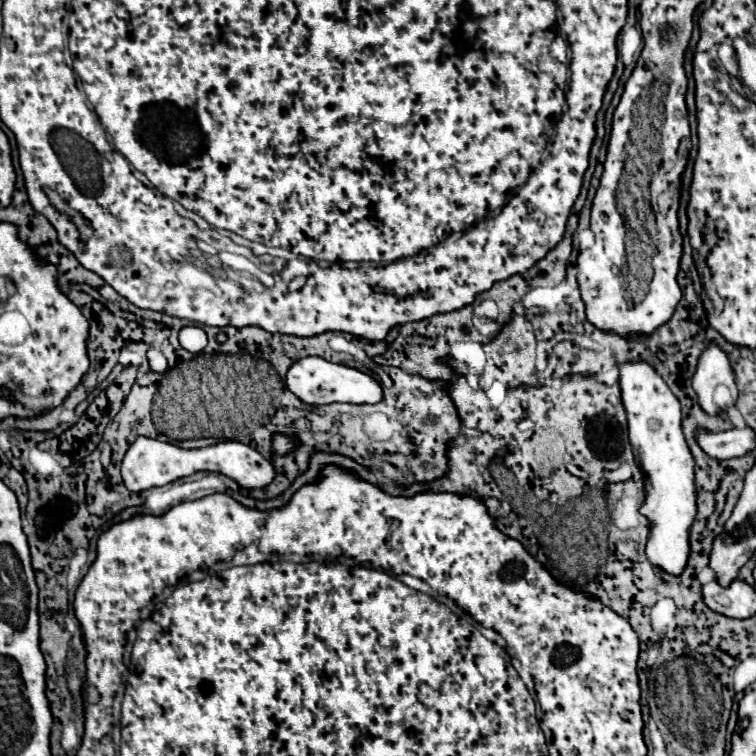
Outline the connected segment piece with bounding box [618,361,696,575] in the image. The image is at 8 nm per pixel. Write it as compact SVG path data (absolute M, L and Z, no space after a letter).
M624 361L618 369L622 403L628 415L630 443L636 463L646 477L646 503L640 509L640 513L652 523L646 557L652 565L658 565L666 573L680 575L688 561L688 529L696 515L694 457L682 435L680 403L650 363Z

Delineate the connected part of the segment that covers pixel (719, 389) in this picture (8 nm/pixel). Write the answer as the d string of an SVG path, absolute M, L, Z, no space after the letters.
M714 341L708 343L698 359L692 387L698 395L700 407L710 415L720 413L728 405L734 405L738 397L736 377L728 353L722 351Z

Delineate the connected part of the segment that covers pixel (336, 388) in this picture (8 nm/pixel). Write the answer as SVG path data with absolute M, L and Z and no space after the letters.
M304 357L296 361L288 375L286 375L286 387L306 405L320 405L320 401L340 401L340 403L378 403L382 401L382 389L380 385L366 373L330 363L322 357Z

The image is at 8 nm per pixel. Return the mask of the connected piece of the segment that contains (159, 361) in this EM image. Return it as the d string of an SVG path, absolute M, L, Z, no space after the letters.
M148 349L148 363L150 363L150 369L154 371L154 373L164 373L166 369L168 369L168 363L166 363L166 357L160 353L160 351L156 351L156 349Z

